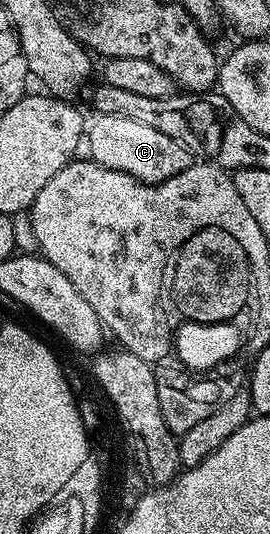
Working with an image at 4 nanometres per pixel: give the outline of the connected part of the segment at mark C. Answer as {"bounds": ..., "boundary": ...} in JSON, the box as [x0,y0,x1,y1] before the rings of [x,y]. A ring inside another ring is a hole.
{"bounds":[86,114,194,182],"boundary":[[[100,114],[91,119],[86,130],[86,146],[91,161],[118,172],[126,172],[140,182],[161,182],[170,180],[178,172],[194,165],[194,155],[178,140],[170,140],[170,136],[141,124],[139,120],[129,120],[127,116],[106,116]]]}

